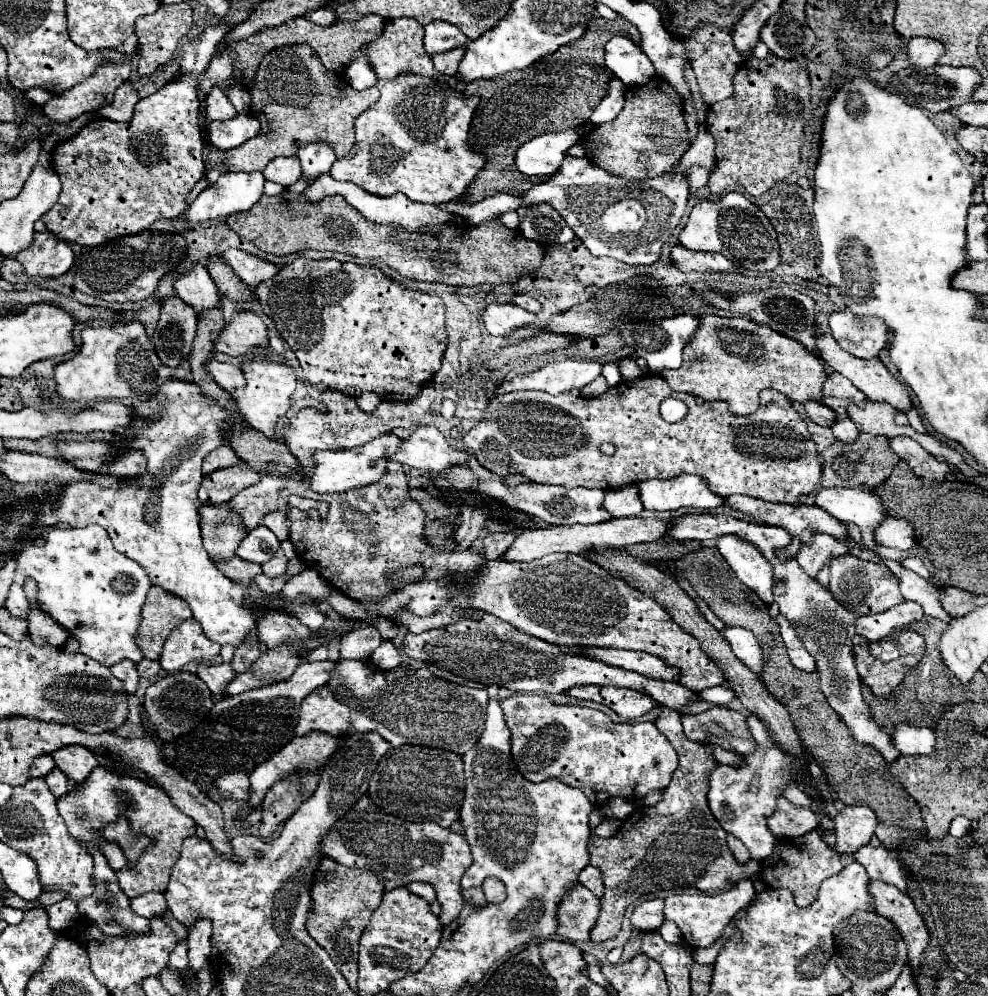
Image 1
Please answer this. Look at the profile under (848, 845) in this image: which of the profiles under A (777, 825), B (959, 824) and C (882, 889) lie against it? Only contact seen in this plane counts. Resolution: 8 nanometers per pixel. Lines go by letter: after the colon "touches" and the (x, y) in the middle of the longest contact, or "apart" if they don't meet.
A: apart
B: apart
C: apart

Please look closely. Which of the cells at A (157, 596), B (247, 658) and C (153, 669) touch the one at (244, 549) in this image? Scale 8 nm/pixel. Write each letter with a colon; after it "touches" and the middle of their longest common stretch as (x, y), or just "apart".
A: apart
B: apart
C: apart

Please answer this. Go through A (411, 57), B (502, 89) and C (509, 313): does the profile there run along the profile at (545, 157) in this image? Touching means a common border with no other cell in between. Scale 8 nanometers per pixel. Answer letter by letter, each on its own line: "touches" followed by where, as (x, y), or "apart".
A: apart
B: touches (529, 140)
C: apart

